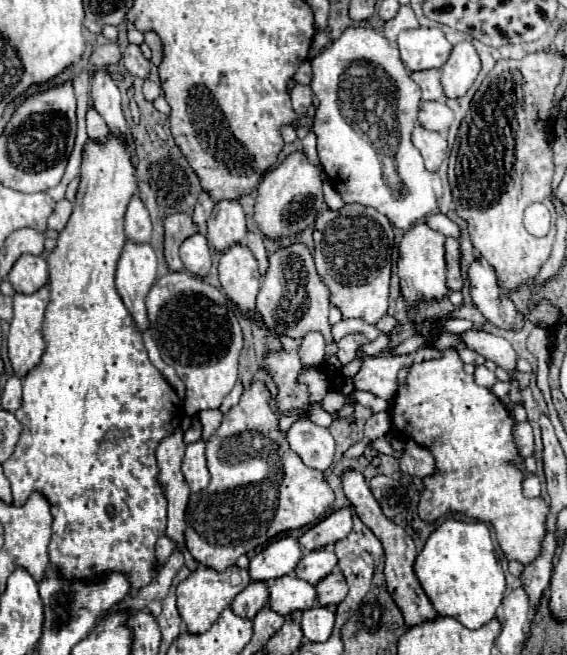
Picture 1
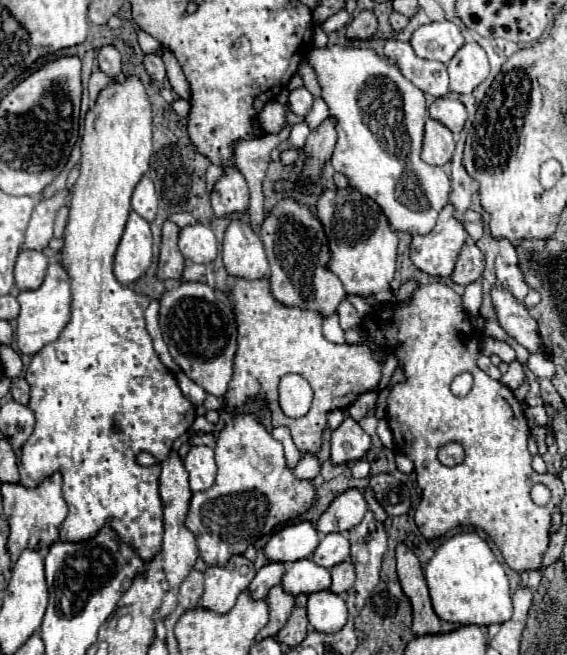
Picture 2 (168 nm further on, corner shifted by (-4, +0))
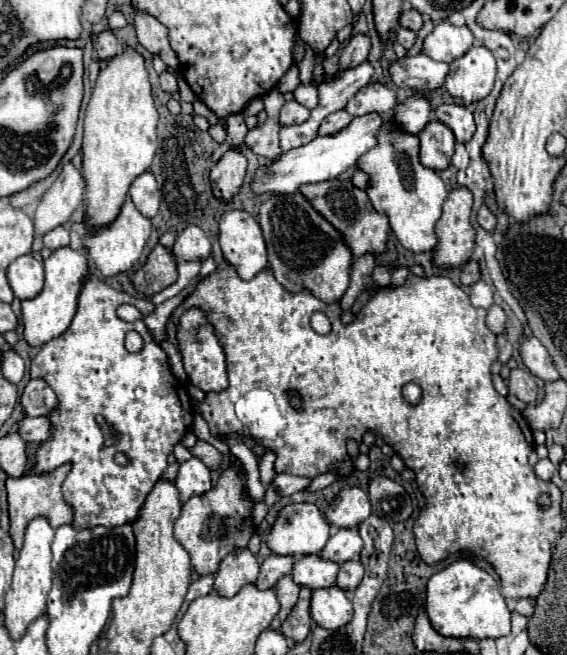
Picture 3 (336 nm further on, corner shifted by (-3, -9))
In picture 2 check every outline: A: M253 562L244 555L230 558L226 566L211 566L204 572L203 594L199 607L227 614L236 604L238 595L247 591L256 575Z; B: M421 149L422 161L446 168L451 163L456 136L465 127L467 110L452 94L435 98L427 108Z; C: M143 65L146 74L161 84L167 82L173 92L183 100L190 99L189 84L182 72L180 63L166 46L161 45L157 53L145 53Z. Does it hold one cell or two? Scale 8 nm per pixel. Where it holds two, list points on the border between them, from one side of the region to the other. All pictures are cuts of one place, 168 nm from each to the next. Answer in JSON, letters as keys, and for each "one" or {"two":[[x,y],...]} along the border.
{"A":"one","B":{"two":[[428,117],[439,121],[455,136]]},"C":{"two":[[160,52],[164,67],[166,81]]}}

